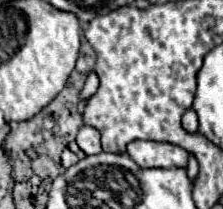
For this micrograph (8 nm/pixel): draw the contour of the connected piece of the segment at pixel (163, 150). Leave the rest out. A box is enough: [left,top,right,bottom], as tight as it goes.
[128,140,188,168]

